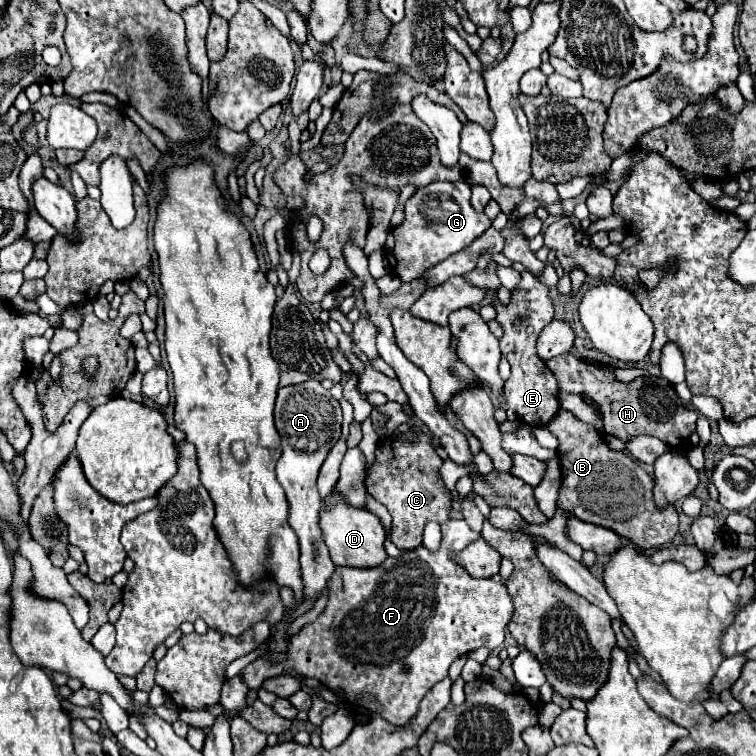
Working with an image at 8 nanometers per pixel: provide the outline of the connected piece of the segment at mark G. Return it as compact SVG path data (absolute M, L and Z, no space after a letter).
M433 181L425 189L417 189L417 193L405 201L405 219L389 231L385 243L385 257L401 281L421 277L425 269L431 269L449 255L465 249L485 229L489 229L491 221L483 213L477 213L469 199L471 189L467 183Z

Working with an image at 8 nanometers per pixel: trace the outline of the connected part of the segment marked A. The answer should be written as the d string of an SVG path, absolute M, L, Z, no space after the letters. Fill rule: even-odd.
M305 381L301 385L279 389L275 405L275 427L281 437L283 453L277 461L277 479L283 485L289 501L289 525L299 537L303 599L317 599L317 595L327 587L329 577L335 573L335 565L319 529L319 513L323 509L323 501L319 499L315 481L329 449L337 443L337 437L341 437L341 421L343 415L339 401L333 399L333 395L323 389L319 381Z

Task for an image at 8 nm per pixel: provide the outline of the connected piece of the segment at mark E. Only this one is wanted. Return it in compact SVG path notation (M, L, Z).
M521 271L521 283L511 291L511 301L503 305L495 297L491 305L497 311L495 319L505 331L501 339L501 353L511 365L511 377L505 381L501 407L505 411L513 411L523 423L531 427L545 427L559 409L557 381L537 355L537 337L541 329L553 319L553 301L549 297L549 289L535 275Z

